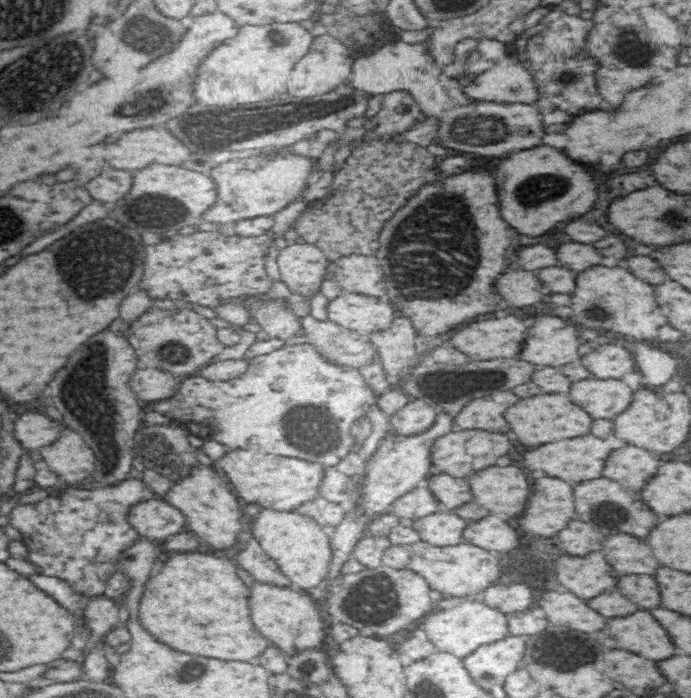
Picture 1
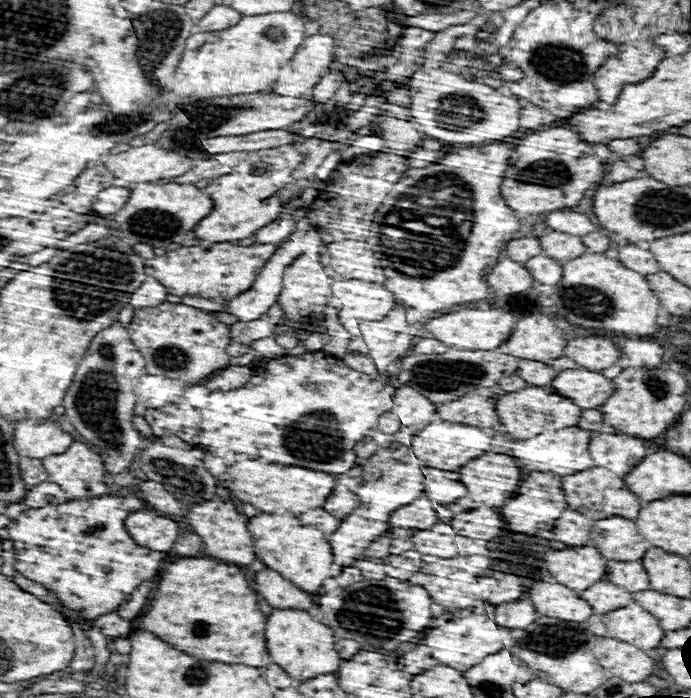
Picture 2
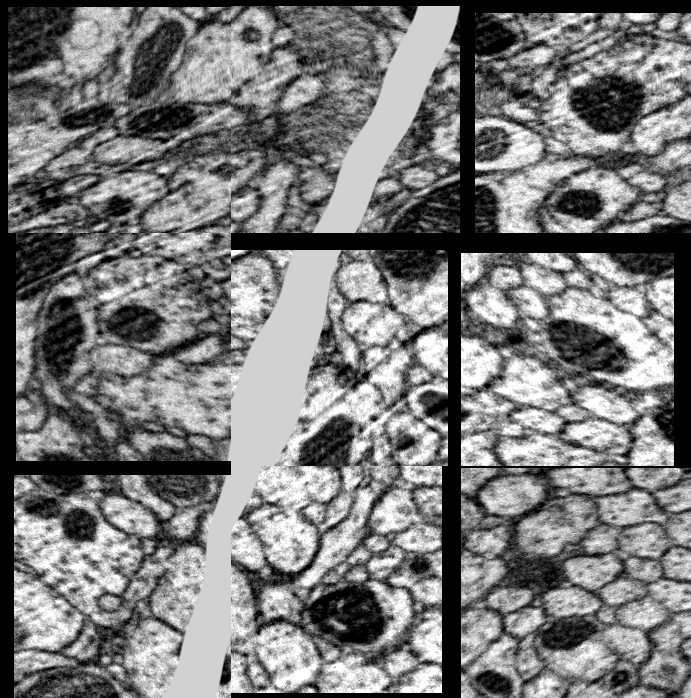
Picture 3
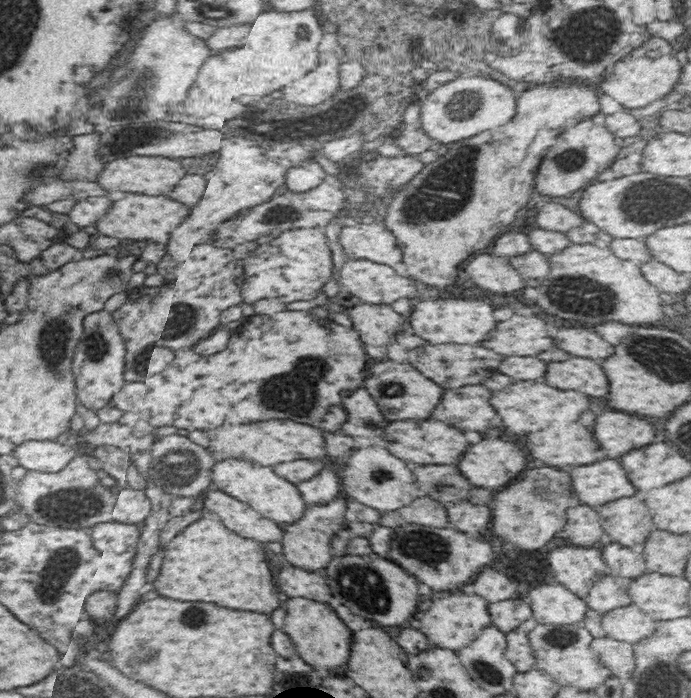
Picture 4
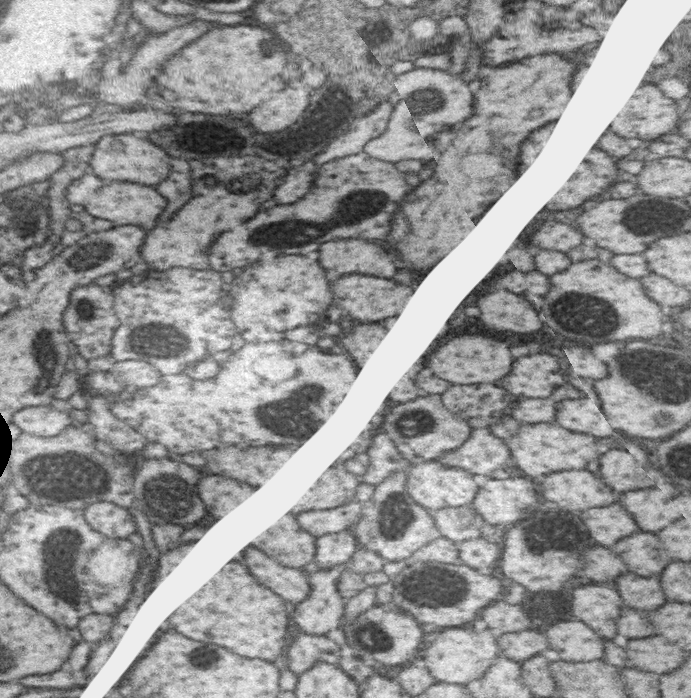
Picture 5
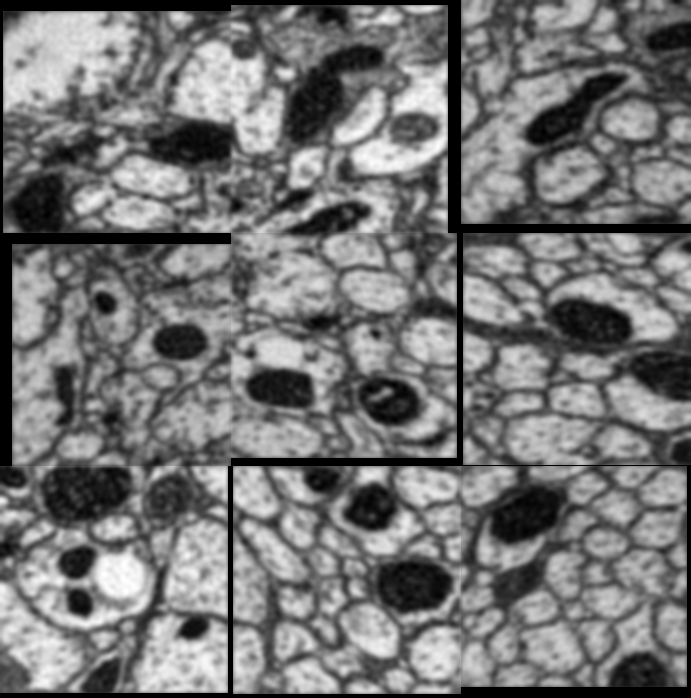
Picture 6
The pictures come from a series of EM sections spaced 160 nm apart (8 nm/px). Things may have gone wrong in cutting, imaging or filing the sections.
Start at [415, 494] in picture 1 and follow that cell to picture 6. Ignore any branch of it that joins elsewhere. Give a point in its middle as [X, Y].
[376, 519]

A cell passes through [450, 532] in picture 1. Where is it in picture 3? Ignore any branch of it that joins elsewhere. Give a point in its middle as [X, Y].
[421, 538]

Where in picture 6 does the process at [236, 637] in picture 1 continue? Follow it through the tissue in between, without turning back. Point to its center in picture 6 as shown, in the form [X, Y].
[205, 568]

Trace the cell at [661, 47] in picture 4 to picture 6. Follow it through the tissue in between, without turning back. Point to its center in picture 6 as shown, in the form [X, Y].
[636, 118]

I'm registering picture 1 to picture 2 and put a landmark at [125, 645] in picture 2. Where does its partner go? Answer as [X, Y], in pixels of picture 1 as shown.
[119, 635]

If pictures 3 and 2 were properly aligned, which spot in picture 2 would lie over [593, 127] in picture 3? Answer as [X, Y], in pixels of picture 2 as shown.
[551, 81]

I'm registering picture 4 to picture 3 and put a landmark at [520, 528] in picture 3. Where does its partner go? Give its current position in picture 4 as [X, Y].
[507, 505]

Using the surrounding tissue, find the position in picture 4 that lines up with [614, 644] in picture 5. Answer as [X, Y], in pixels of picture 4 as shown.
[588, 610]

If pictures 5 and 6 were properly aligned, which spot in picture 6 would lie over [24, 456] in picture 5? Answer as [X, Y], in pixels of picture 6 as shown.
[47, 471]

